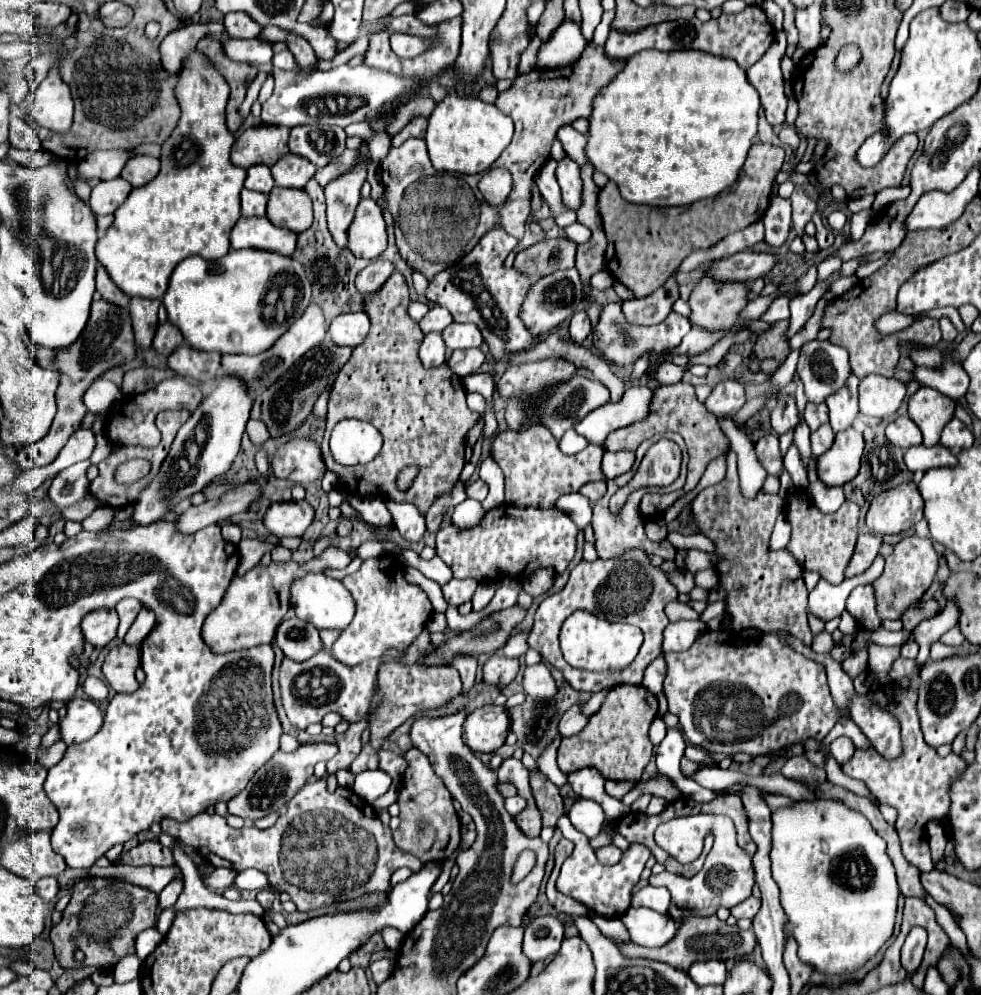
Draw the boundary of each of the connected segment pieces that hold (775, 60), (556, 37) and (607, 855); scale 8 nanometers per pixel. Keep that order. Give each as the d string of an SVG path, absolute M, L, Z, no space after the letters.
M784 31L776 32L768 53L764 53L764 57L746 71L748 81L760 93L760 101L766 111L766 119L772 127L784 125L786 95L784 95L784 77L780 71L780 61L784 57L786 48L787 39Z
M564 19L550 35L550 39L540 47L536 55L536 67L568 67L580 59L580 53L586 47L582 27L570 19Z
M606 845L606 847L600 847L596 851L596 857L598 857L598 861L602 865L614 865L614 863L618 863L622 859L622 855L624 855L622 849L618 849L616 845Z

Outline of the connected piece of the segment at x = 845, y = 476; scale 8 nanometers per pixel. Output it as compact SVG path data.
M844 429L836 433L834 445L818 457L818 477L828 485L846 485L860 471L864 437L860 431Z

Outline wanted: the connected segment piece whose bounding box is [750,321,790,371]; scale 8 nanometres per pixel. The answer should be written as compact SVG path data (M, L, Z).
M778 321L774 323L774 327L766 333L762 333L756 343L754 343L754 353L756 353L756 359L750 363L750 369L754 371L758 367L758 361L764 359L764 357L776 357L780 361L786 359L790 347L788 347L788 341L784 339L784 331L788 329L788 321Z

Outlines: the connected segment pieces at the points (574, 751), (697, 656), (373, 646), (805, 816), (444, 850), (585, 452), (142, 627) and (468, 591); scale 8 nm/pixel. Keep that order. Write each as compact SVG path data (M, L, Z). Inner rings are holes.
M616 685L608 689L602 707L590 715L588 725L572 735L564 737L558 747L558 767L562 773L572 773L584 767L598 769L606 779L616 781L640 781L644 767L652 757L652 743L648 739L648 727L658 713L658 701L642 685Z
M708 629L688 651L662 653L662 657L666 661L666 679L662 693L668 699L670 713L678 715L684 737L708 753L746 753L756 757L766 755L768 751L776 751L784 745L802 743L808 737L820 741L836 725L836 719L840 715L828 691L824 665L794 651L776 633L758 635L750 639L750 643L744 643L736 635L730 635L726 629Z
M374 557L366 559L356 573L342 579L356 601L356 617L332 645L332 657L336 661L352 667L364 659L382 657L388 649L404 651L422 633L432 615L432 603L422 587L408 583L400 571L404 569L396 557Z
M812 799L812 801L794 801L790 807L780 807L772 813L772 851L770 851L770 859L772 859L772 877L780 887L780 903L782 909L790 921L790 929L794 939L798 941L798 957L806 963L810 963L814 969L828 973L828 975L848 975L858 971L872 955L878 953L878 949L884 945L884 941L892 935L892 927L894 927L894 915L896 915L896 903L898 903L898 883L896 883L896 871L892 865L892 859L887 853L887 843L872 829L872 825L866 821L864 815L860 815L858 811L846 807L842 801L834 801L834 799ZM861 849L864 855L868 857L868 861L872 861L872 889L860 889L860 893L852 893L852 889L844 889L844 885L837 879L833 879L833 871L838 868L837 862L844 857L845 854Z
M410 749L404 753L408 769L402 779L402 789L398 795L400 805L400 827L394 831L394 841L400 849L420 857L420 861L446 861L452 851L460 843L460 819L456 809L452 807L452 795L444 789L444 781L436 777L432 765L428 765L428 757L418 749ZM424 823L424 827L420 827Z
M534 425L524 433L506 431L492 443L492 459L504 471L506 479L506 503L516 507L540 507L552 509L558 497L580 491L590 481L606 481L602 471L602 447L589 444L576 455L564 455L558 449L558 441L542 425Z
M142 609L140 613L138 613L138 617L136 617L136 621L132 623L132 627L128 629L128 633L126 633L126 637L124 637L124 643L128 643L128 645L136 645L136 643L140 643L148 633L150 633L150 629L154 627L154 613L150 611L150 609Z
M450 579L442 591L444 591L444 597L448 601L448 605L462 605L466 601L472 599L474 591L476 591L478 583L472 581L472 579Z

